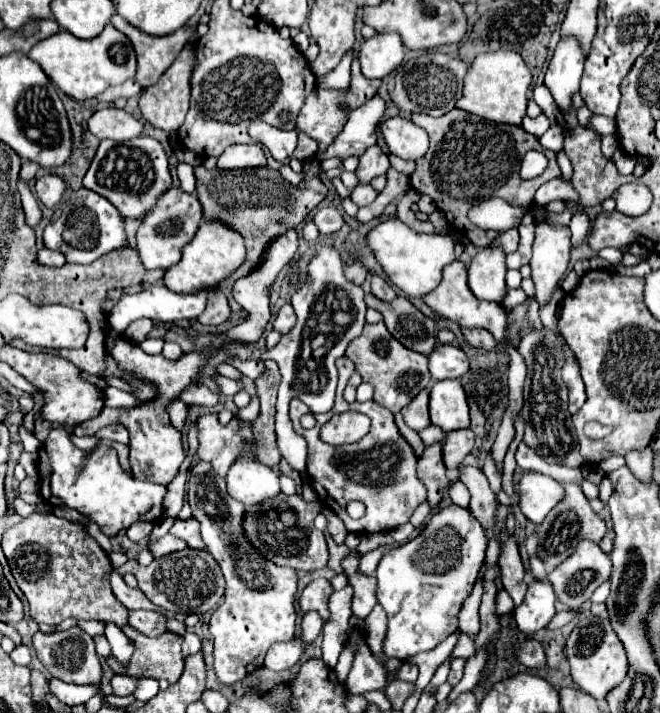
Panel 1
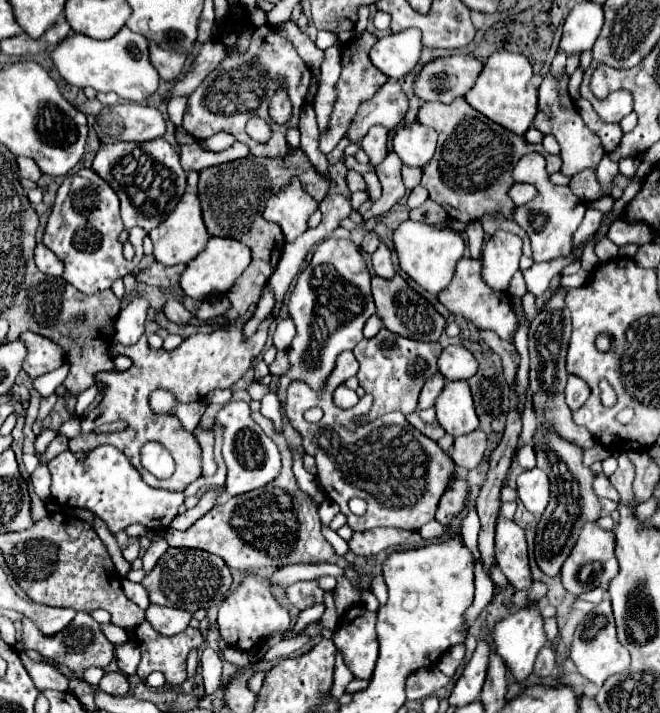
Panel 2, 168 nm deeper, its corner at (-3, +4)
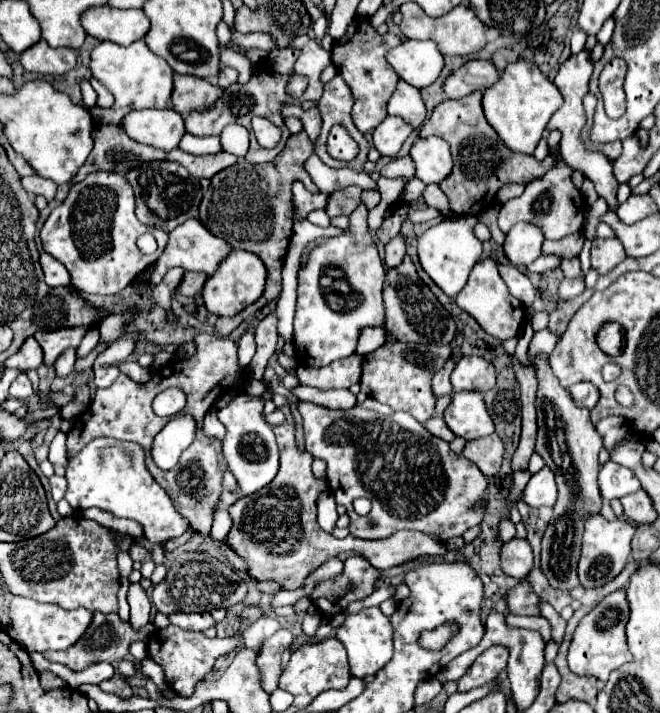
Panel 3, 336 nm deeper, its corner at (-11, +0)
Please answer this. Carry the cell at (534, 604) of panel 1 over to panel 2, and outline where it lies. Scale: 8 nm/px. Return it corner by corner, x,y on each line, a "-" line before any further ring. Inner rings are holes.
528,602
522,610
518,610
518,614
508,616
502,622
498,622
492,638
496,644
496,654
500,654
504,658
506,666
512,670
512,674
518,680
524,680
532,672
534,658
536,658
538,650
548,642
546,632
544,632
544,616
540,614
540,606
536,602

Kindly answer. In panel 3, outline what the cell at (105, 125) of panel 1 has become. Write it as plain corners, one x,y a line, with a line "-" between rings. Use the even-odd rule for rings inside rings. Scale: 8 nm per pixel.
172,108
136,110
130,112
122,124
130,138
164,152
178,148
178,142
186,134
182,116

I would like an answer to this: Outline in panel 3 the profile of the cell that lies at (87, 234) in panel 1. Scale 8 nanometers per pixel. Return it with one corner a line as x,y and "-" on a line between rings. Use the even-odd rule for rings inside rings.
92,172
86,180
74,184
66,200
52,210
40,230
40,240
44,252
66,266
76,290
88,294
118,294
160,258
168,244
168,232
140,224
134,208
136,198
132,186
128,186
122,174
-
146,232
158,242
154,254
142,254
136,246
138,236

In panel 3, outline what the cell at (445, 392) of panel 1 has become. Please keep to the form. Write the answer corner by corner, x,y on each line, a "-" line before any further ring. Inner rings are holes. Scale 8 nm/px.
458,392
452,396
444,412
448,428
466,440
488,436
494,432
494,422
484,406
480,392

